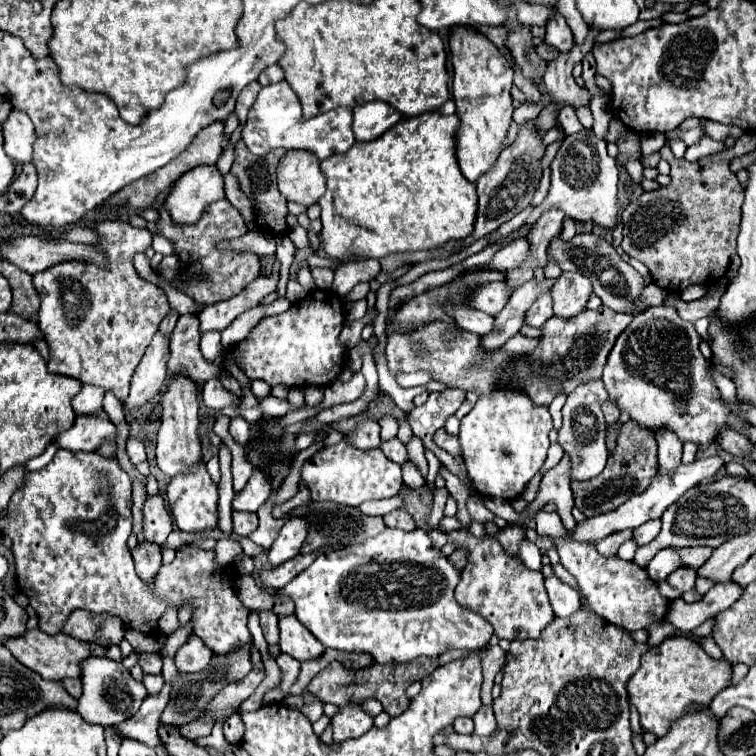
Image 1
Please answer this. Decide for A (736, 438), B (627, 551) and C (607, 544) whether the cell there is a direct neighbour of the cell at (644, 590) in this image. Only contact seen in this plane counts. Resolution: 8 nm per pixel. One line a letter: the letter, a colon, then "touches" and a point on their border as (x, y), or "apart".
A: apart
B: touches (623, 559)
C: touches (602, 553)

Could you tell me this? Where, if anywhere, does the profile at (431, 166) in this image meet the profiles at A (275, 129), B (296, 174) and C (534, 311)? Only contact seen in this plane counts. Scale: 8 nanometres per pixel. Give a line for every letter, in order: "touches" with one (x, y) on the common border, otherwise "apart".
A: touches (338, 154)
B: touches (325, 179)
C: apart

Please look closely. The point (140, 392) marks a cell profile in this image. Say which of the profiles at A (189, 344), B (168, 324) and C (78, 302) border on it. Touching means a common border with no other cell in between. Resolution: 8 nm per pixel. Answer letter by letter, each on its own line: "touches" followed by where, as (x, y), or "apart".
A: touches (167, 358)
B: touches (162, 335)
C: touches (137, 366)

